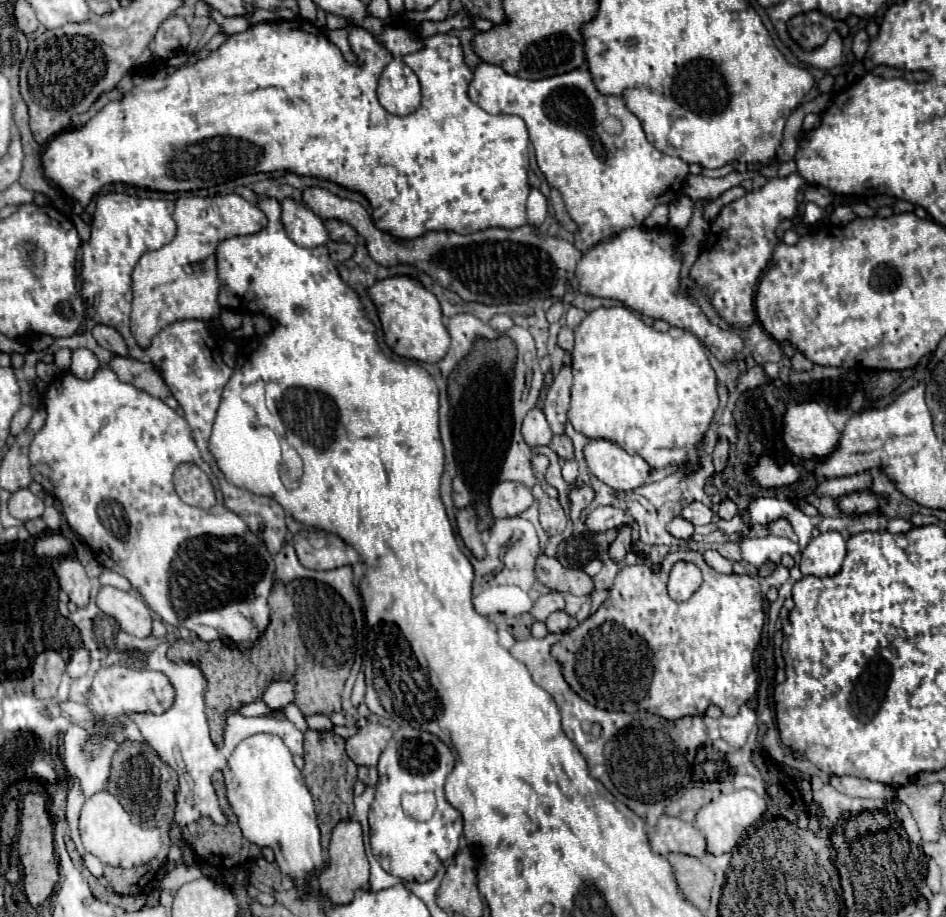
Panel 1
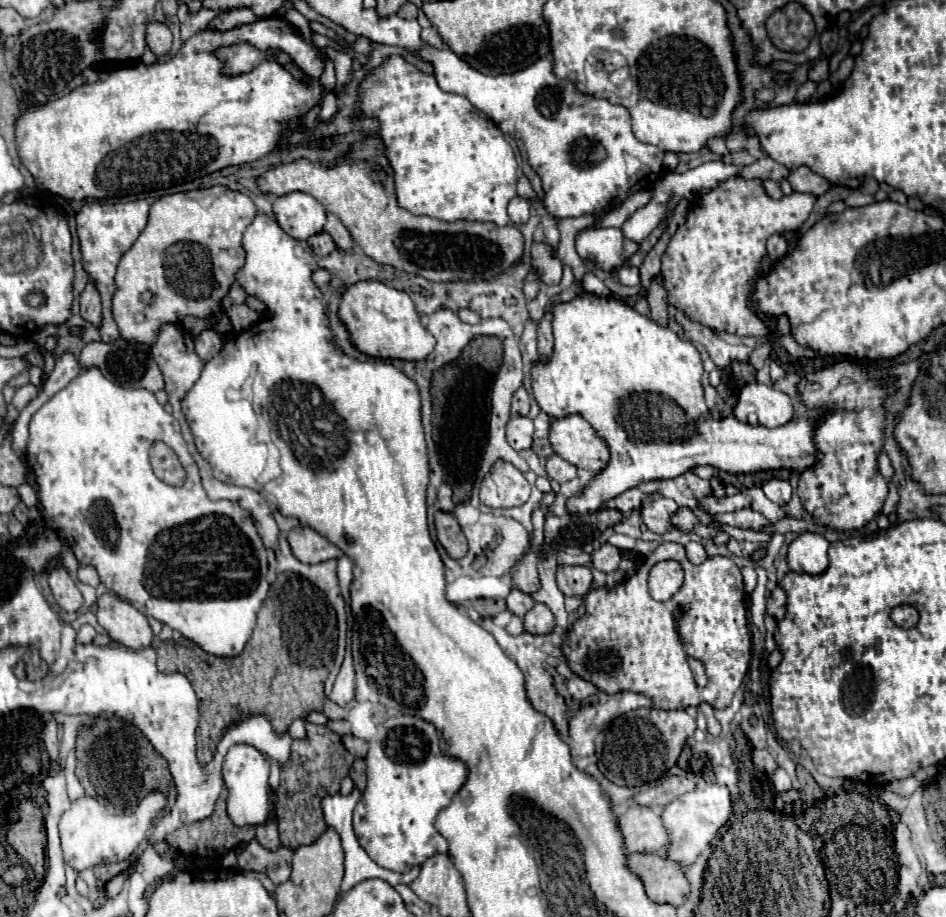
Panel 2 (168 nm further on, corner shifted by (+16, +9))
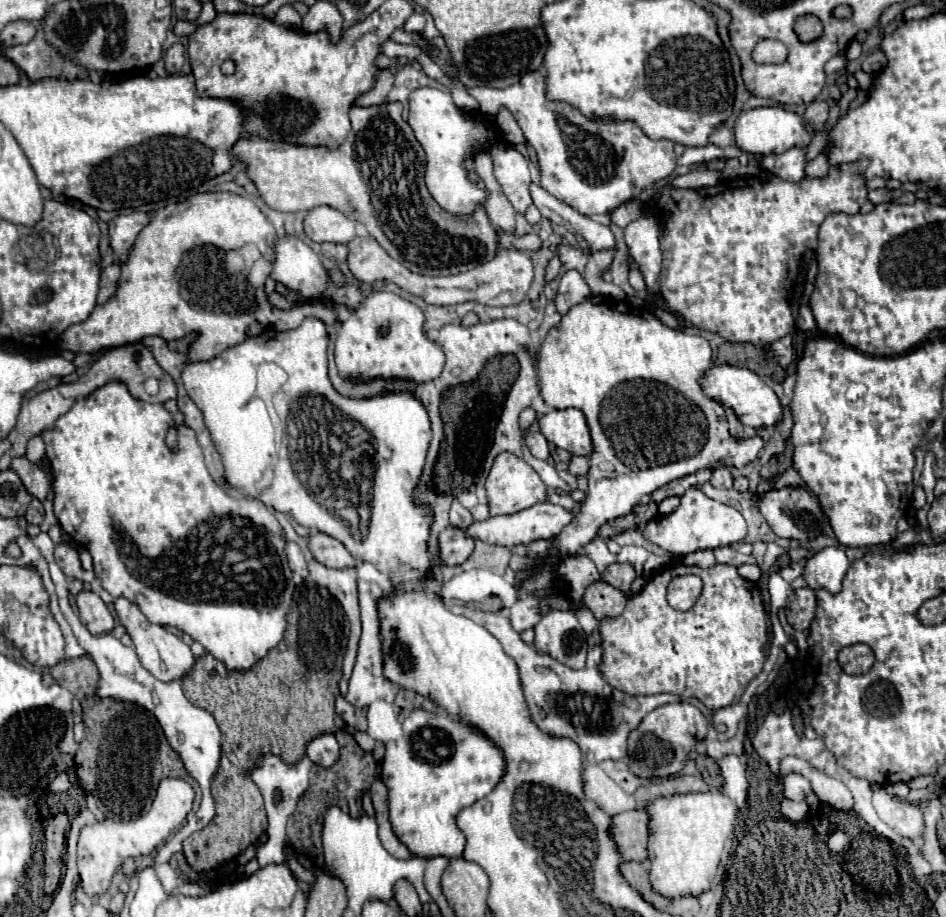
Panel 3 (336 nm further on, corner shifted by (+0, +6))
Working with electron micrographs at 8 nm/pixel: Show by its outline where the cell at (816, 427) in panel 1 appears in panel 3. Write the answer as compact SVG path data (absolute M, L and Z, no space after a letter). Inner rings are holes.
M712 364L700 376L700 386L708 398L716 400L724 408L734 410L738 420L748 428L760 428L762 424L772 426L782 418L782 404L778 396L748 368L730 366L730 364Z

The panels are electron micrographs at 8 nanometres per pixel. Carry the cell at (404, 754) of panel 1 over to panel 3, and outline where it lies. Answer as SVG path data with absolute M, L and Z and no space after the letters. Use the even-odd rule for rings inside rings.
M414 710L404 720L404 734L386 744L382 782L388 788L390 822L414 856L460 858L466 838L456 824L462 808L484 798L504 776L502 750L478 728L448 714Z

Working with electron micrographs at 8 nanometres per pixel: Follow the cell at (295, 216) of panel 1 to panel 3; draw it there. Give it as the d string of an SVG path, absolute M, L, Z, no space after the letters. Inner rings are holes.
M316 206L304 216L304 230L314 242L348 244L356 238L356 222L332 206Z

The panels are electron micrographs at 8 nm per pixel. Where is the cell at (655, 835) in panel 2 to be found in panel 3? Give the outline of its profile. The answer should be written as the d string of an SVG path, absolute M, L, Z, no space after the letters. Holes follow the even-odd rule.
M644 810L620 812L612 818L610 836L616 842L622 860L626 862L644 862L648 858L646 840L648 840L648 814Z

